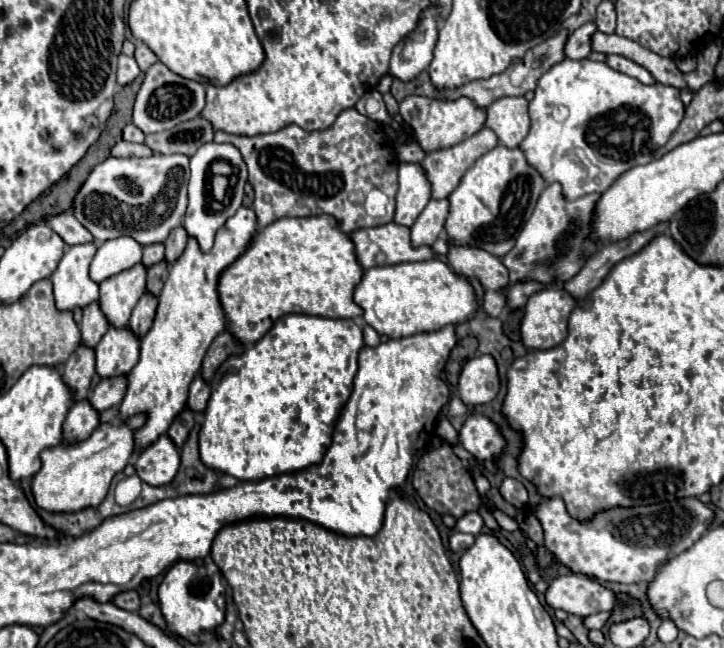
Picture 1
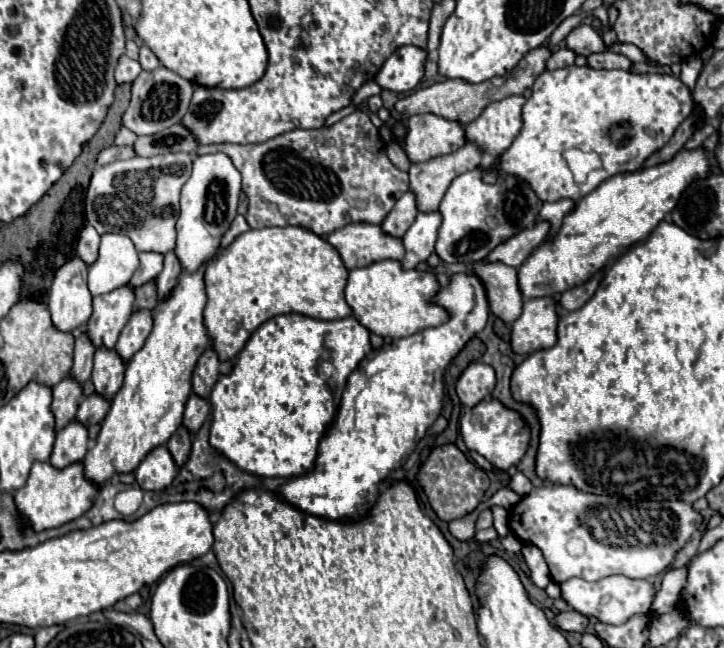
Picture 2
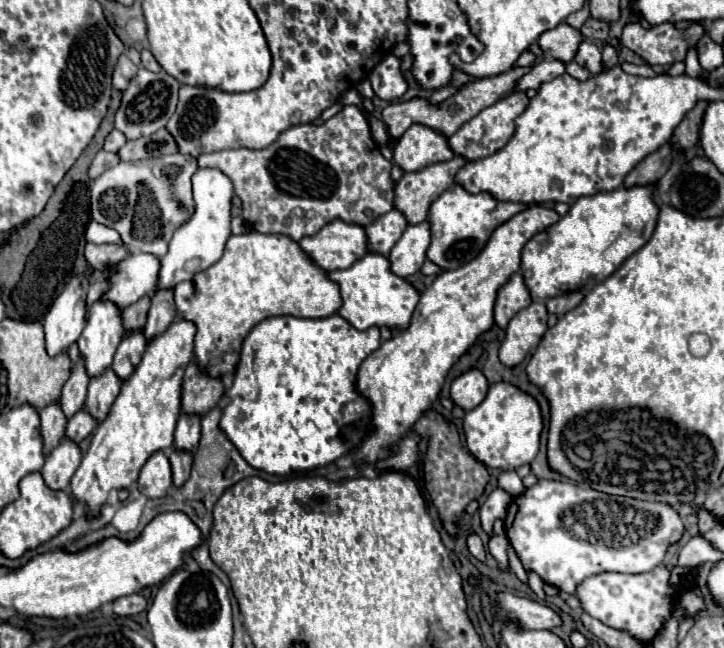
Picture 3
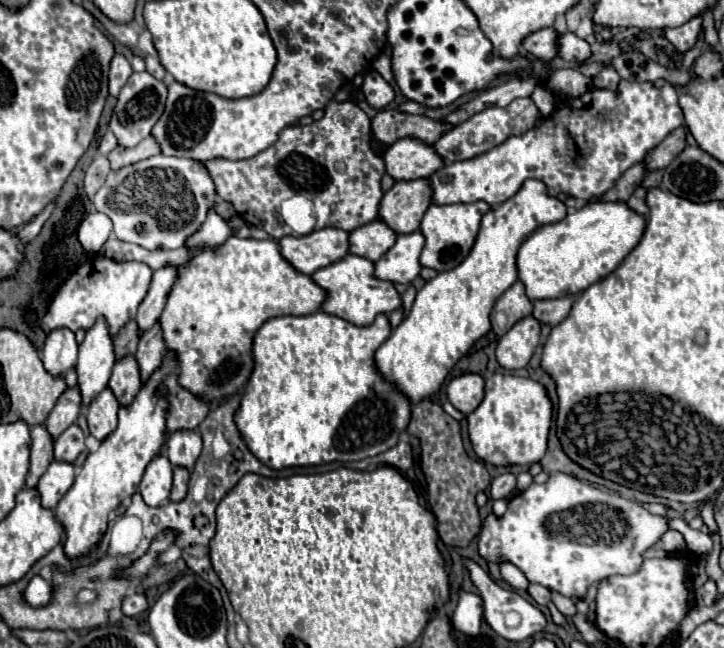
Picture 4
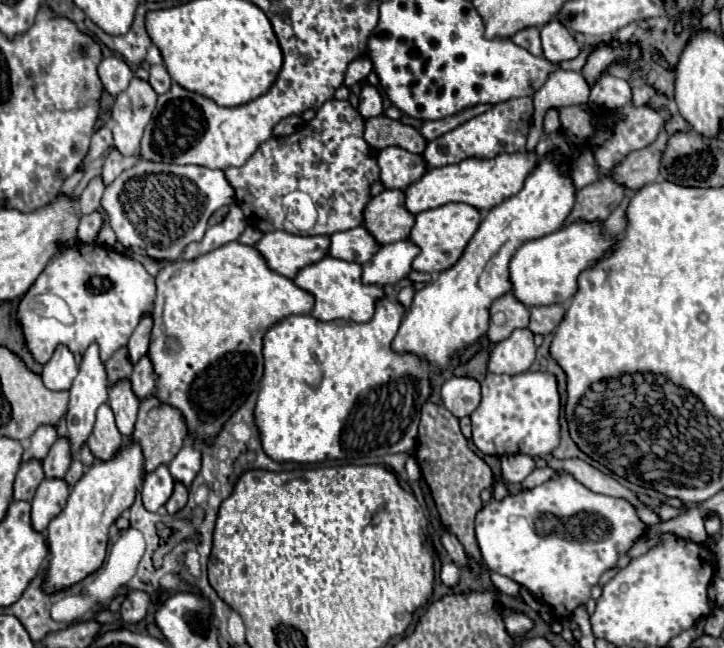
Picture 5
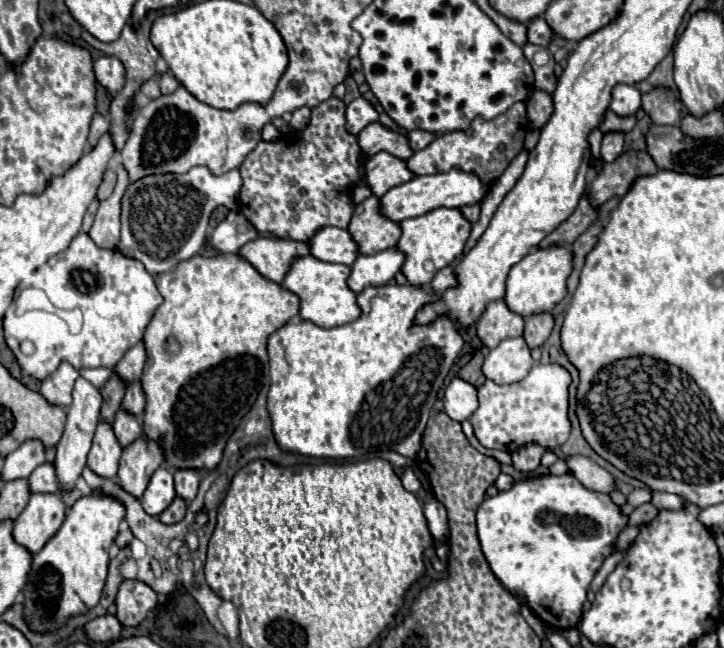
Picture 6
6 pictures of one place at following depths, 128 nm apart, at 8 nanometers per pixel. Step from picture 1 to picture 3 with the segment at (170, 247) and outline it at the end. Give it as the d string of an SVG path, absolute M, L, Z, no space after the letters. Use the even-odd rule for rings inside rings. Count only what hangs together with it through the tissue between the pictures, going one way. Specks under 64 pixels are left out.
M162 290L156 292L152 296L152 306L148 310L148 320L144 326L144 336L146 342L152 340L152 336L160 336L160 332L164 332L164 328L168 328L168 324L172 324L174 320L174 300L172 300L172 290Z

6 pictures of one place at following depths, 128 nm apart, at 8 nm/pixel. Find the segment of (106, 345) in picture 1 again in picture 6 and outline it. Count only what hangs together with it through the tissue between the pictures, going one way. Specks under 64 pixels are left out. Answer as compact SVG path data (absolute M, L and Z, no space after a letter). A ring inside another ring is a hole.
M104 422L98 424L94 434L94 444L88 454L88 468L98 474L100 478L114 478L118 472L118 460L120 460L122 448L112 432L112 428Z

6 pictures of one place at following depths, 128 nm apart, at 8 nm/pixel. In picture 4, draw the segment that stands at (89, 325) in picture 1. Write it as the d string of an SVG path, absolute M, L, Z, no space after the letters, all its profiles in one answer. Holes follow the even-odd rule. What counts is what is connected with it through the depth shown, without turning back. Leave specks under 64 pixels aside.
M70 388L60 396L58 404L54 406L54 410L50 412L50 416L44 424L48 428L48 434L52 436L52 440L56 440L68 426L72 426L76 422L78 414L80 414L80 390Z

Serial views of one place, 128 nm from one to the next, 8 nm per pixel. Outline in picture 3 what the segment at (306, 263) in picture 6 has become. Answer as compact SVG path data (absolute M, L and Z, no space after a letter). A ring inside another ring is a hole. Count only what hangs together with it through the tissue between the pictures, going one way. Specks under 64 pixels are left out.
M366 254L364 258L356 260L350 268L330 272L328 278L340 286L342 306L338 314L346 318L354 328L358 330L366 330L370 326L406 328L410 324L412 312L418 304L418 292L410 282L390 272L390 262L386 256Z

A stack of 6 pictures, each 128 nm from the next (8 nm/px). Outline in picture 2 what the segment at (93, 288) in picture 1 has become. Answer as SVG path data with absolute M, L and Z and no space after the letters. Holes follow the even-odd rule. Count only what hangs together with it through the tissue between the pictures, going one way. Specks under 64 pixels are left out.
M80 258L68 260L54 276L48 308L60 332L74 332L92 316L92 294L86 286L88 268Z

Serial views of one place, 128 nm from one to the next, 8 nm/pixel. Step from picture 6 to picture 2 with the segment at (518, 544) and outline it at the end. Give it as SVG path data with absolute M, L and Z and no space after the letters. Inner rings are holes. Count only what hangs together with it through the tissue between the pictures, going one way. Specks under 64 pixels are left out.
M566 484L532 488L532 492L520 498L520 502L510 510L510 530L520 542L540 548L550 576L558 584L574 576L582 580L600 580L612 574L622 574L628 578L652 578L672 564L676 552L690 540L700 522L702 516L690 504L680 500L652 502L652 506L646 506L644 502L630 502L618 496L588 494Z

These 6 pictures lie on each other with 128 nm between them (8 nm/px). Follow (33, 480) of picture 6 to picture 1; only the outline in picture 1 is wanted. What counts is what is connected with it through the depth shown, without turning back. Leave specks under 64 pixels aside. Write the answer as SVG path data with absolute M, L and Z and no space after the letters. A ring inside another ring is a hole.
M118 376L118 378L108 378L108 380L102 380L92 396L88 398L90 406L96 410L96 412L104 412L116 404L122 402L122 396L124 396L124 390L126 390L126 376Z

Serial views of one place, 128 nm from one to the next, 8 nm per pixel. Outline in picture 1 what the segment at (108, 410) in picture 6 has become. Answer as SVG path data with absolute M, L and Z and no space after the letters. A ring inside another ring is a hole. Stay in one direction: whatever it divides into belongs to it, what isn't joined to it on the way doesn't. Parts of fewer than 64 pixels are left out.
M160 262L160 264L152 266L148 270L148 276L146 276L146 290L150 294L158 296L162 286L164 286L164 282L166 282L166 278L168 278L168 264L166 262Z

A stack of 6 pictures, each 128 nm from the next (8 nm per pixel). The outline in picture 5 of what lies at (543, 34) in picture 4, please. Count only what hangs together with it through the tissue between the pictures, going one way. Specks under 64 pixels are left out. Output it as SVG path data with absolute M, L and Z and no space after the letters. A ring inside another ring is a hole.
M524 28L518 30L514 36L510 36L510 40L518 46L522 46L524 50L528 50L534 56L542 56L542 46L540 46L540 28Z

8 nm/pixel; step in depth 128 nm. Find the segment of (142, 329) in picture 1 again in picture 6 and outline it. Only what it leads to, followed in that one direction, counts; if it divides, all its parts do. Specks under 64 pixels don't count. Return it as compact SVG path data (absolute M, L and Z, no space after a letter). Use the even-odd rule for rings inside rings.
M124 410L116 412L116 420L114 420L112 430L114 430L114 436L116 436L116 440L120 442L122 448L126 448L128 444L132 444L132 440L138 440L142 436L140 422Z

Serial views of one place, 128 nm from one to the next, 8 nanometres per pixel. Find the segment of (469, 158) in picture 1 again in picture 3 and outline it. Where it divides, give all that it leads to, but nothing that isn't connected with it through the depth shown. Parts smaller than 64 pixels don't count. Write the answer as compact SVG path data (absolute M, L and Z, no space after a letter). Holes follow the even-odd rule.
M454 156L448 162L426 166L420 172L404 174L394 186L394 208L402 212L408 224L420 224L428 218L430 204L452 186L454 174L466 160Z

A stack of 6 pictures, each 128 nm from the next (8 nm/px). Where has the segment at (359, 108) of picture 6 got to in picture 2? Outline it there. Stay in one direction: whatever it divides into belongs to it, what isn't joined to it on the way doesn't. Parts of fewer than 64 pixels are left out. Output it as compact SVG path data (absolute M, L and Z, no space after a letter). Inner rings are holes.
M400 46L376 74L376 84L390 92L410 92L424 74L426 52L416 46Z

